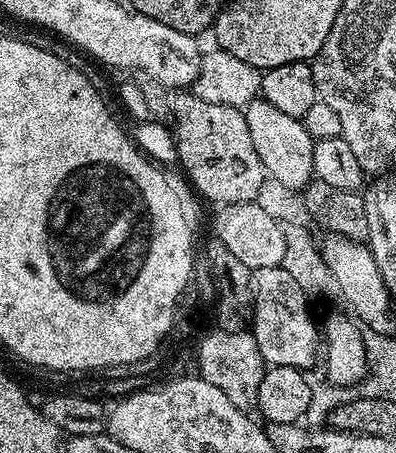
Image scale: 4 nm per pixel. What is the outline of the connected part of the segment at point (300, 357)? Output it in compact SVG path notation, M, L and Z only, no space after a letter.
M282 265L261 267L249 277L249 292L253 298L253 324L249 332L268 366L280 365L304 371L310 370L315 352L321 349L321 333L315 330L315 321L307 310L308 294L285 271Z

